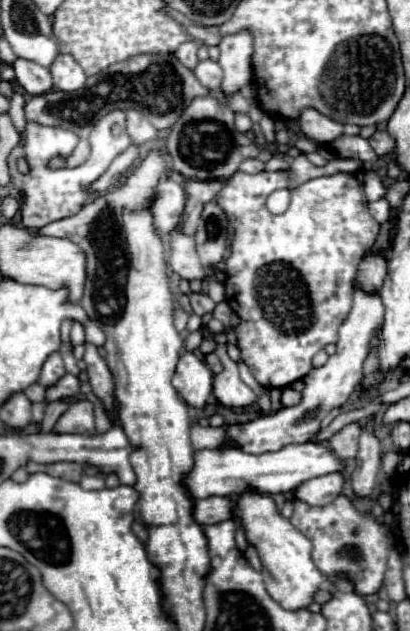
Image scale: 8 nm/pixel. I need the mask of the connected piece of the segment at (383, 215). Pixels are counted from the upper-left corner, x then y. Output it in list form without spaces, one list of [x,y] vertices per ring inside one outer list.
[[[379,199],[379,201],[375,201],[375,203],[369,203],[369,211],[371,211],[371,215],[373,215],[373,219],[375,219],[377,223],[387,221],[387,217],[389,217],[389,213],[391,213],[387,201],[383,201],[383,199]]]

